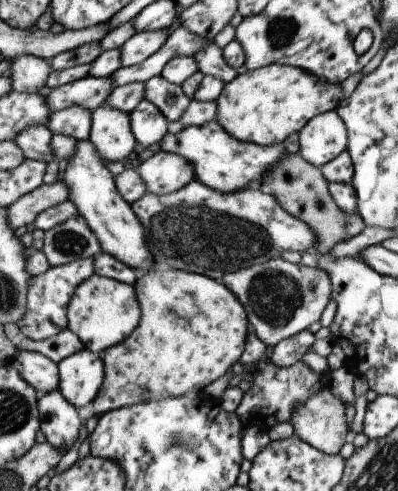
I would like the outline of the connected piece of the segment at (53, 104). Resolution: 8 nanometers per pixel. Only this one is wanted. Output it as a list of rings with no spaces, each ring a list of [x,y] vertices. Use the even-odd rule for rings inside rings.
[[[83,77],[51,89],[45,97],[45,105],[49,111],[58,111],[72,106],[78,106],[90,113],[100,107],[105,97],[111,93],[111,83],[107,77]]]

